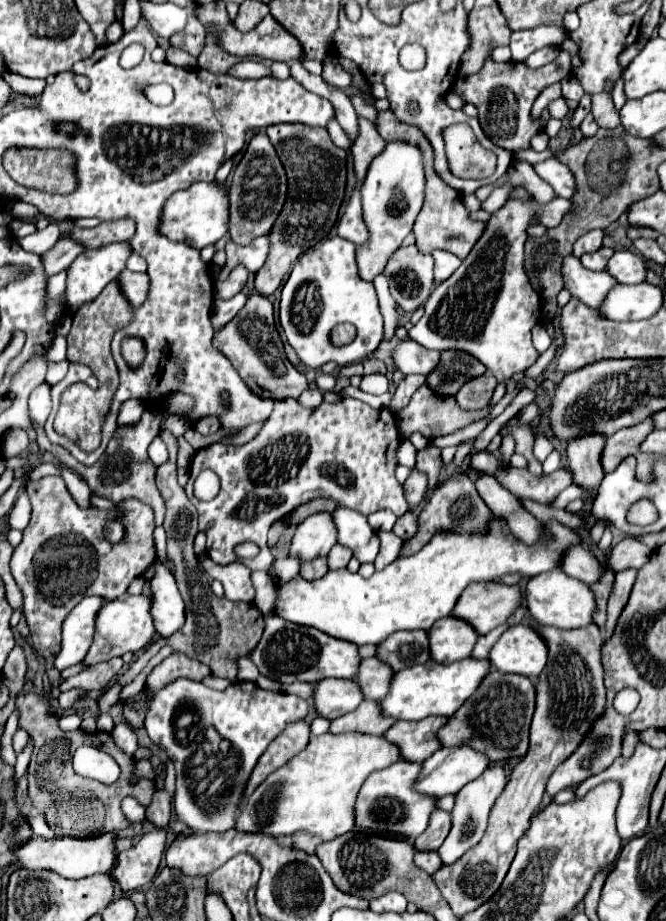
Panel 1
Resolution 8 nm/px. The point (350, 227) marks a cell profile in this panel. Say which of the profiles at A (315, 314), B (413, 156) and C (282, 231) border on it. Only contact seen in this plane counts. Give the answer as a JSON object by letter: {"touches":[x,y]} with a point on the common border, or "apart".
{"A":{"touches":[345,238]},"B":{"touches":[364,220]},"C":{"touches":[340,214]}}

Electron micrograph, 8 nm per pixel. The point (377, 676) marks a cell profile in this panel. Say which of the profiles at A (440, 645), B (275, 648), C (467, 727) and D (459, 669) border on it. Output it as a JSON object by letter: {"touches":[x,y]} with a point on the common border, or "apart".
{"A":"apart","B":{"touches":[359,667]},"C":"apart","D":{"touches":[389,686]}}

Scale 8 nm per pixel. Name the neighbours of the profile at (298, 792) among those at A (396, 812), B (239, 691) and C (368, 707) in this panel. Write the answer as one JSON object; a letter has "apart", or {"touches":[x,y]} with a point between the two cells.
{"A":{"touches":[363,784]},"B":{"touches":[237,815]},"C":{"touches":[355,731]}}

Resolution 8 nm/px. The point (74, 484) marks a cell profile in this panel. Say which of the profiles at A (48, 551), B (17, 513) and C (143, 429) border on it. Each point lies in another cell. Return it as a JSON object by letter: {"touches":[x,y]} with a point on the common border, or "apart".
{"A":{"touches":[71,493]},"B":"apart","C":{"touches":[78,475]}}

